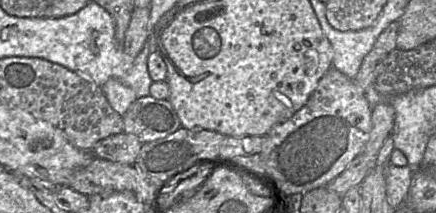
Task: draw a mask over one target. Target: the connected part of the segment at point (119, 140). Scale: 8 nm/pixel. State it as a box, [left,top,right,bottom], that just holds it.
[92,132,143,165]

